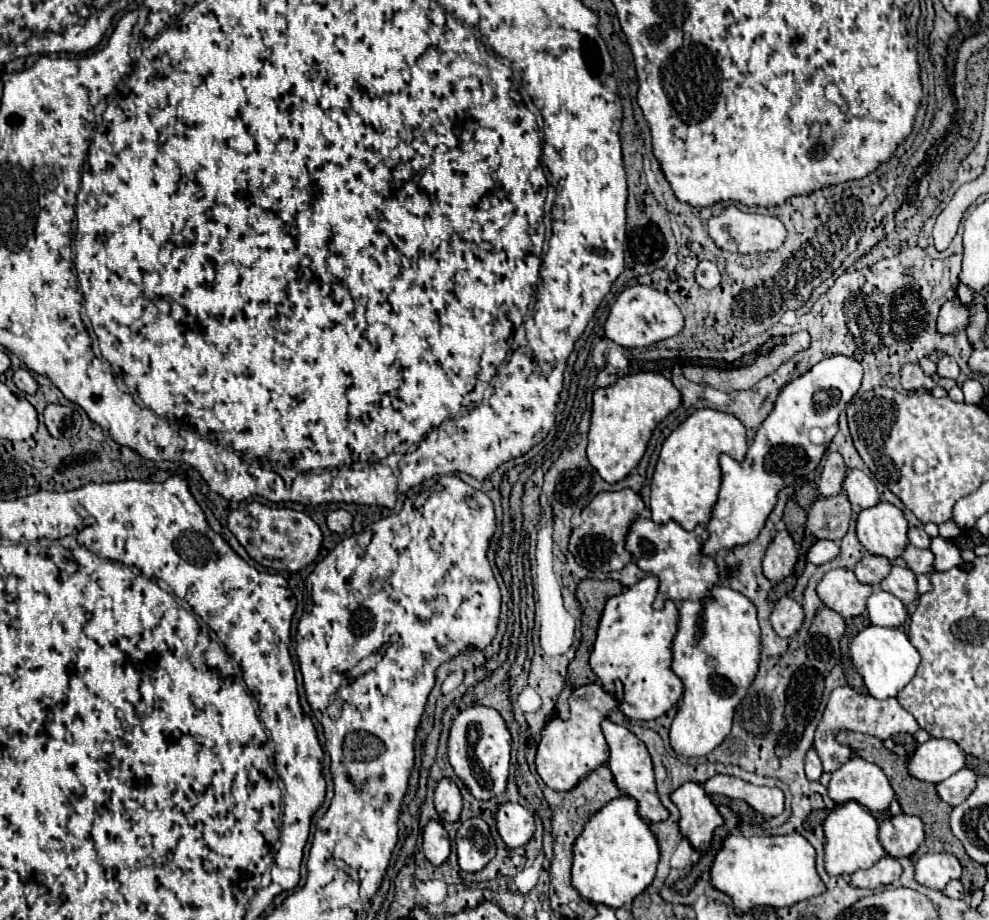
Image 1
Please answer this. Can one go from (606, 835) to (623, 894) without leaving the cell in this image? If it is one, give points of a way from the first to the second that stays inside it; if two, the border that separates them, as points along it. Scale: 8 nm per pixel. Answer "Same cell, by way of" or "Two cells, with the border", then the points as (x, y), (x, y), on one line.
Same cell, by way of (604, 845)

